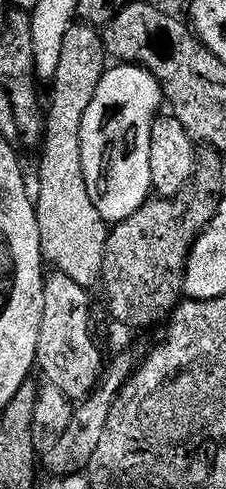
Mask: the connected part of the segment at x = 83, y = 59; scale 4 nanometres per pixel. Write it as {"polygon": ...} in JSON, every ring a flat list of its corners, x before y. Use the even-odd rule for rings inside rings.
{"polygon":[[74,23,66,31,66,39,62,39,62,59,58,63,58,71,53,75,50,88,52,88,52,102,46,105,46,120,44,123,44,140,42,142,42,150,44,154,40,157,40,194,37,192,34,197,34,208,36,210,36,218,38,219,38,235,40,236,40,249,44,252,44,260,51,266,53,270,62,275,68,275,70,279,74,279,74,283,78,283,87,290,93,288,92,285,99,286,104,276,104,256,106,255,106,239,110,232,109,222,102,219,102,215,98,215,98,207,94,207,94,199,90,199,90,191,86,187,86,175,82,171,82,141,80,132,82,131,82,115,86,115,86,107,90,107,90,99,94,99,94,91,98,91,98,83,104,78,106,72,106,54,104,51,104,39,99,28,85,25,83,23]]}

